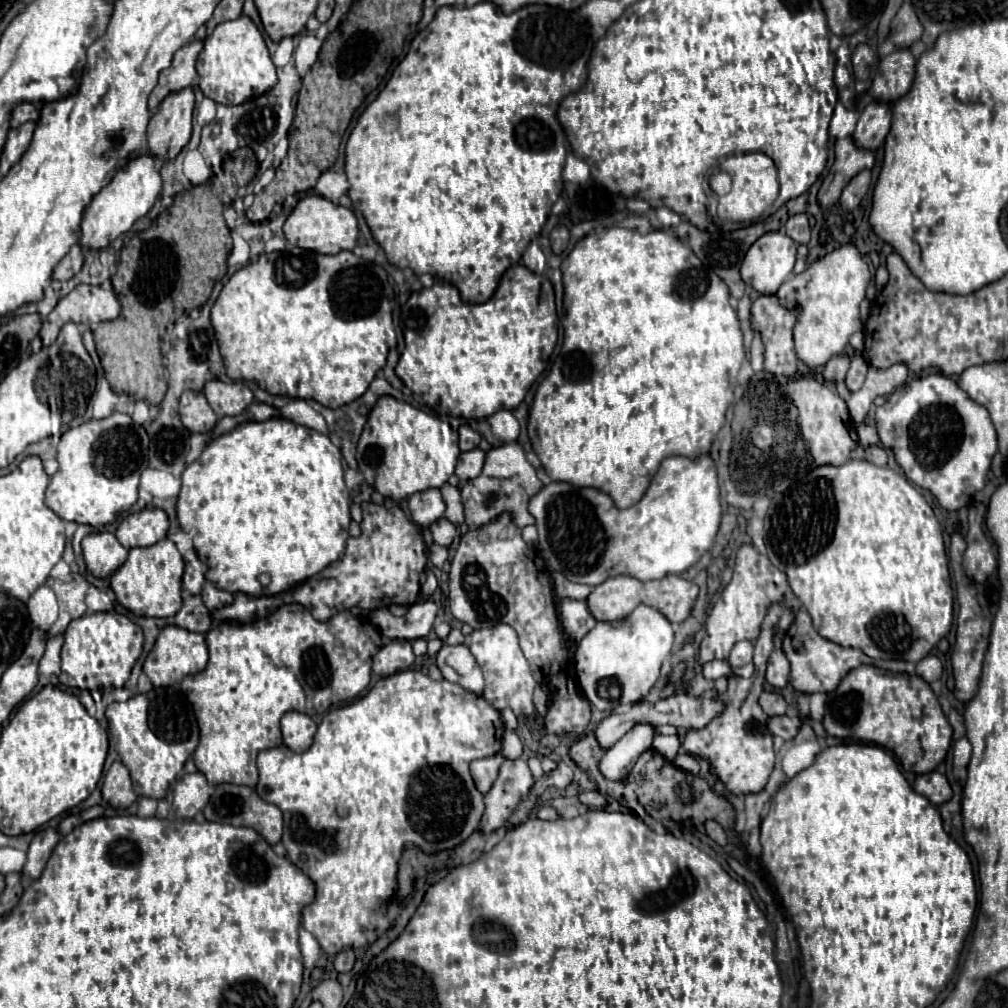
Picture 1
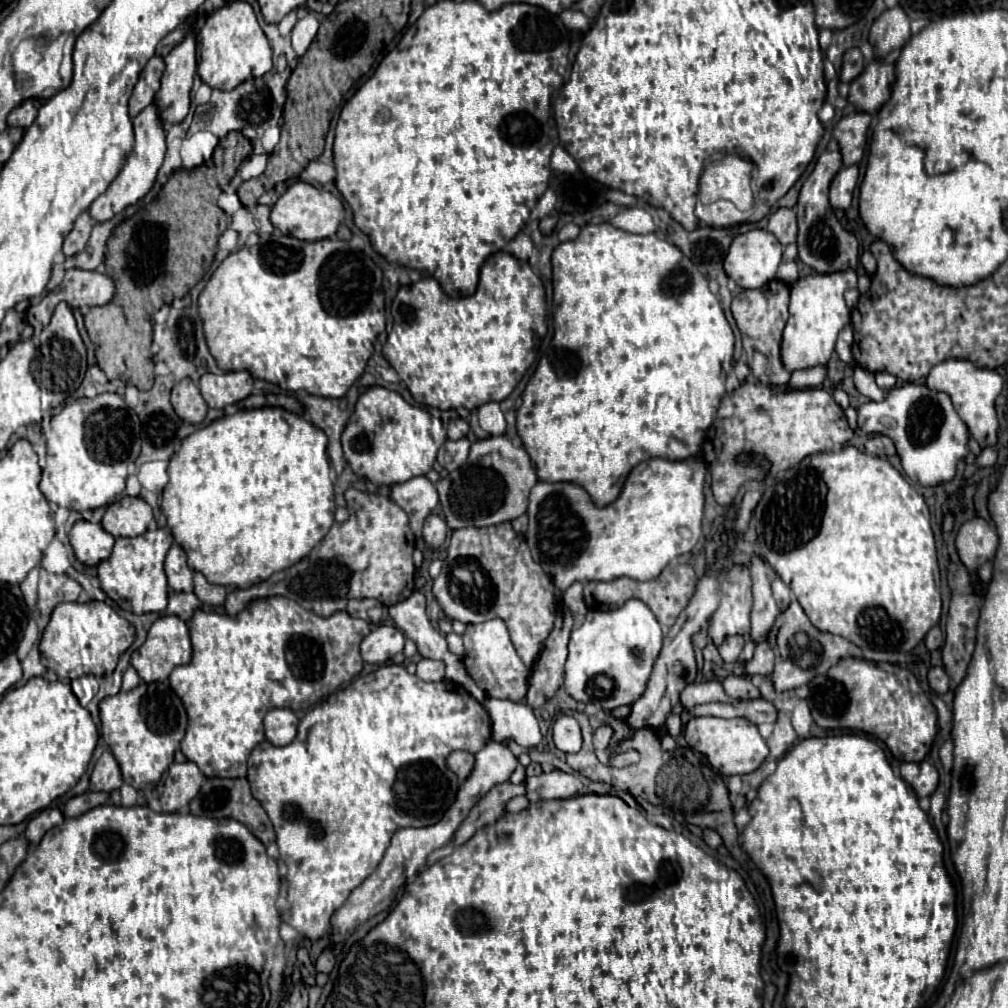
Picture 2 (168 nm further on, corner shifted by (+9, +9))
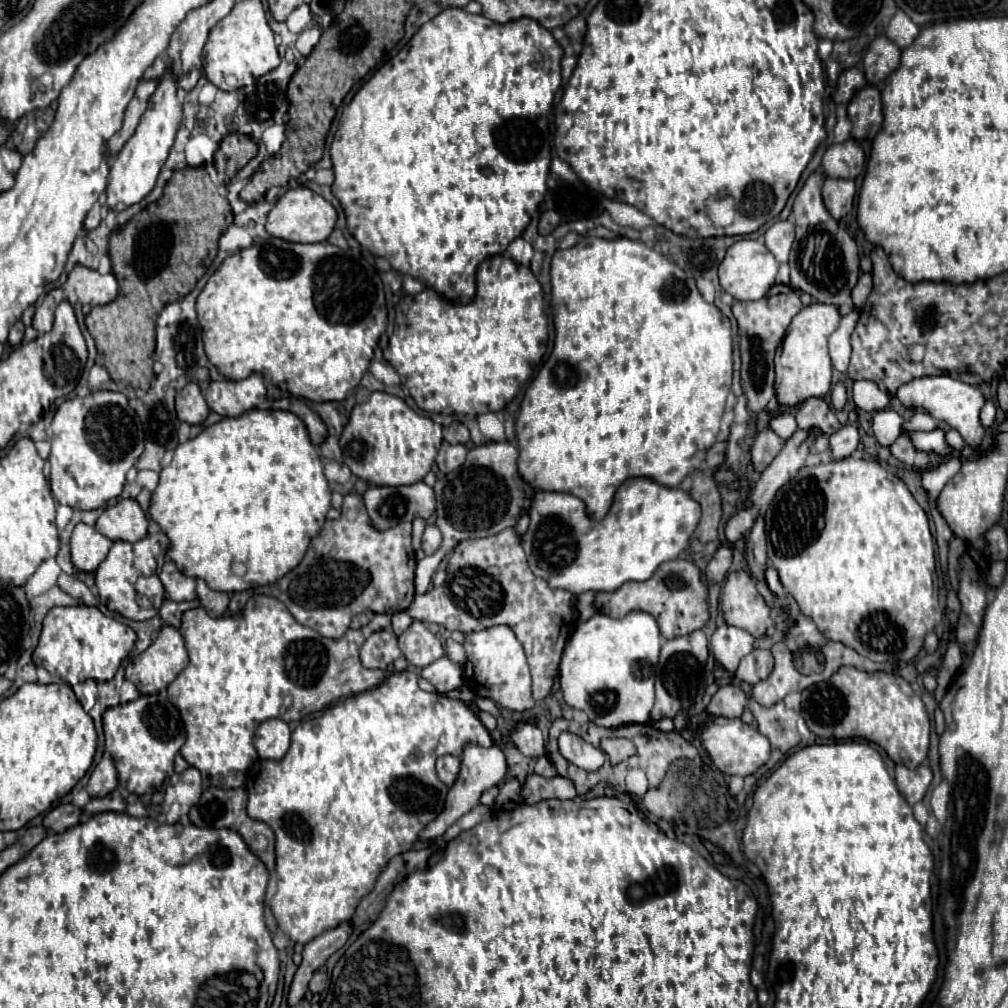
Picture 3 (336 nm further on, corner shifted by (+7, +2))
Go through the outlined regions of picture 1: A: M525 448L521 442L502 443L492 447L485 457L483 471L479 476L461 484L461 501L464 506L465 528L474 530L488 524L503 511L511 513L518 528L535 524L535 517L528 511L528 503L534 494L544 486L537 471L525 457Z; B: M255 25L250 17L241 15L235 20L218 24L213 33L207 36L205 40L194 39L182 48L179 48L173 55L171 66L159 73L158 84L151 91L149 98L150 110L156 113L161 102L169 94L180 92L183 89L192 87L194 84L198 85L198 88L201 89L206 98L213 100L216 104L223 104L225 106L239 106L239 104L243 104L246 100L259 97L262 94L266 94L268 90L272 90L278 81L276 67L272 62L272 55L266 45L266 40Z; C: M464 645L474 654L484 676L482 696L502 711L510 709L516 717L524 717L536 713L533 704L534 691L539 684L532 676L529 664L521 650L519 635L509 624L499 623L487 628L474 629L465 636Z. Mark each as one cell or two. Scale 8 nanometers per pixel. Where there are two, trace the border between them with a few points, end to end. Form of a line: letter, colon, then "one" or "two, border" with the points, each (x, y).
A: one
B: two, border (204, 40), (203, 47), (198, 53), (195, 62), (196, 83)
C: one

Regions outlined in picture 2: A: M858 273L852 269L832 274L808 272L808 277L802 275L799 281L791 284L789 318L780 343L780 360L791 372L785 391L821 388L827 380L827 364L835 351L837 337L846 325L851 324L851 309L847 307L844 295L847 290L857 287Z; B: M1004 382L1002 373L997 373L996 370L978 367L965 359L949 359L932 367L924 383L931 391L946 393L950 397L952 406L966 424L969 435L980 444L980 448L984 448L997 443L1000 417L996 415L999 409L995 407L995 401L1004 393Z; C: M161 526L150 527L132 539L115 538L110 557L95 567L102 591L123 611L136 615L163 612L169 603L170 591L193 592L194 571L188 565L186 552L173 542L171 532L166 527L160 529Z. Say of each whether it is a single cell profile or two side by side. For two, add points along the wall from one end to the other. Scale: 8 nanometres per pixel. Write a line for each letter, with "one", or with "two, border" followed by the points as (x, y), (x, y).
A: two, border (826, 366), (819, 365), (791, 372)
B: one
C: two, border (173, 542), (163, 561), (163, 570), (170, 590)

